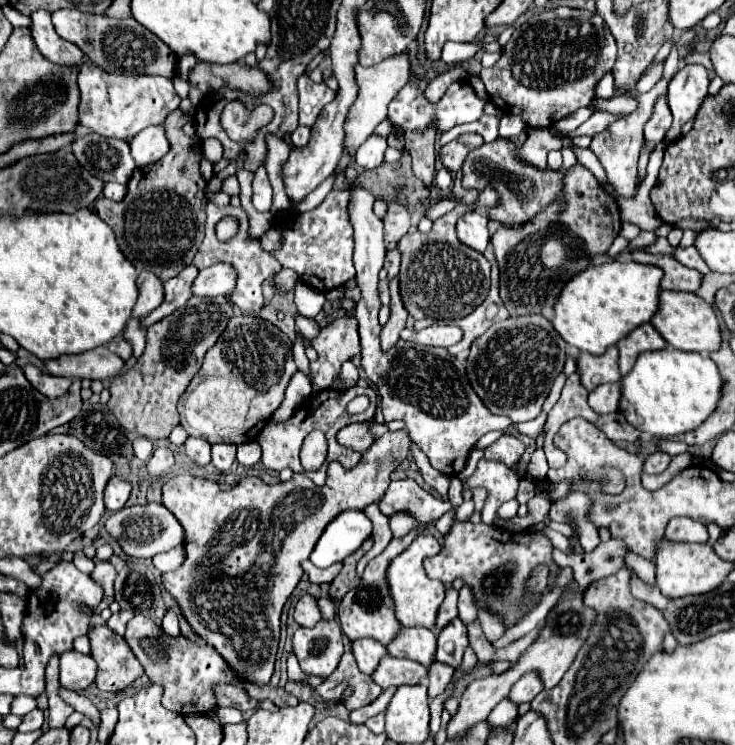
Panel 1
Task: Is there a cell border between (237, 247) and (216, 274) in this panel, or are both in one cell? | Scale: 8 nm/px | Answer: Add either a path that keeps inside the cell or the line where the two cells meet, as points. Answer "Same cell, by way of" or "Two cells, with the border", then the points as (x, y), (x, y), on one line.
Two cells, with the border (200, 270), (220, 262), (231, 264), (232, 268), (236, 269), (238, 279), (233, 294), (227, 297)

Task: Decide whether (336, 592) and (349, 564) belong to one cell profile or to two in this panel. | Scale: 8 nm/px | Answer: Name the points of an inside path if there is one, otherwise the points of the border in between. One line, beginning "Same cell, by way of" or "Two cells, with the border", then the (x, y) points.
Same cell, by way of (338, 593)

